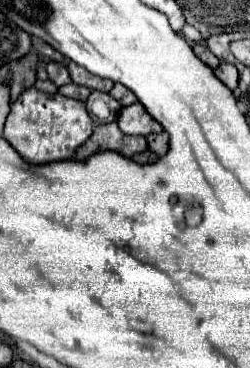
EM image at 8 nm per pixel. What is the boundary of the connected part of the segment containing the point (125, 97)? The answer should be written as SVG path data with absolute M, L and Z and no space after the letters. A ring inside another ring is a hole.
M114 84L114 88L110 90L110 94L112 94L112 98L116 98L122 106L130 106L132 102L138 100L138 98L136 98L126 86L122 86L122 84Z

